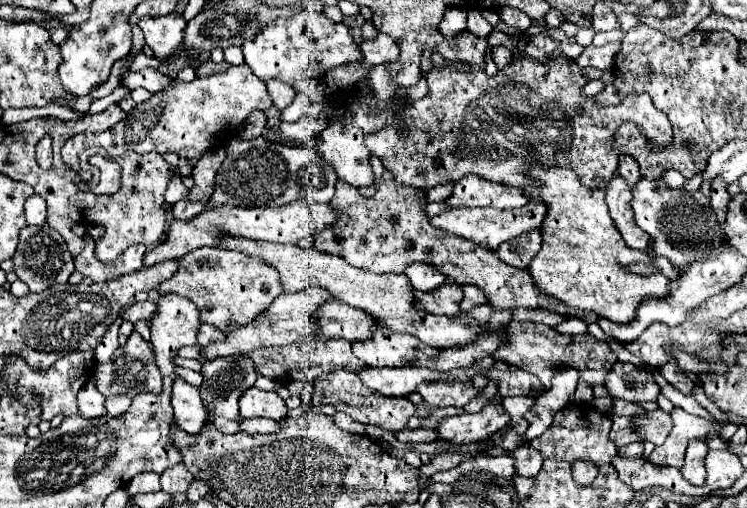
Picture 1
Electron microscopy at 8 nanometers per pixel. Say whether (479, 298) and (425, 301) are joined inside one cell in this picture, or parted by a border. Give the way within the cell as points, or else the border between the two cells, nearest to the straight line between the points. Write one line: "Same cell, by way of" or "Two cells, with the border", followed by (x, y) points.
Two cells, with the border (460, 312), (460, 304), (464, 297), (462, 286)

